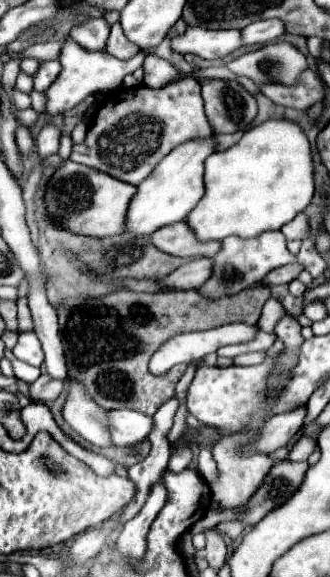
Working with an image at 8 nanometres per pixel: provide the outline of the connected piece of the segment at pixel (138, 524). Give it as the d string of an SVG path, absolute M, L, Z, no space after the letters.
M155 483L155 487L151 489L151 495L147 497L145 507L141 509L141 513L127 521L117 537L117 551L123 557L129 559L143 559L145 549L147 549L147 533L149 527L153 523L153 519L157 517L157 513L161 511L161 507L165 505L165 487L163 483Z

